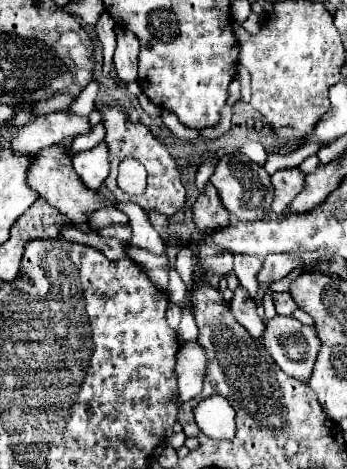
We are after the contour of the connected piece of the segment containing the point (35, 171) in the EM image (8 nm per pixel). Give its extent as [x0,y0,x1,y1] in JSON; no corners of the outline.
[27,145,105,231]

